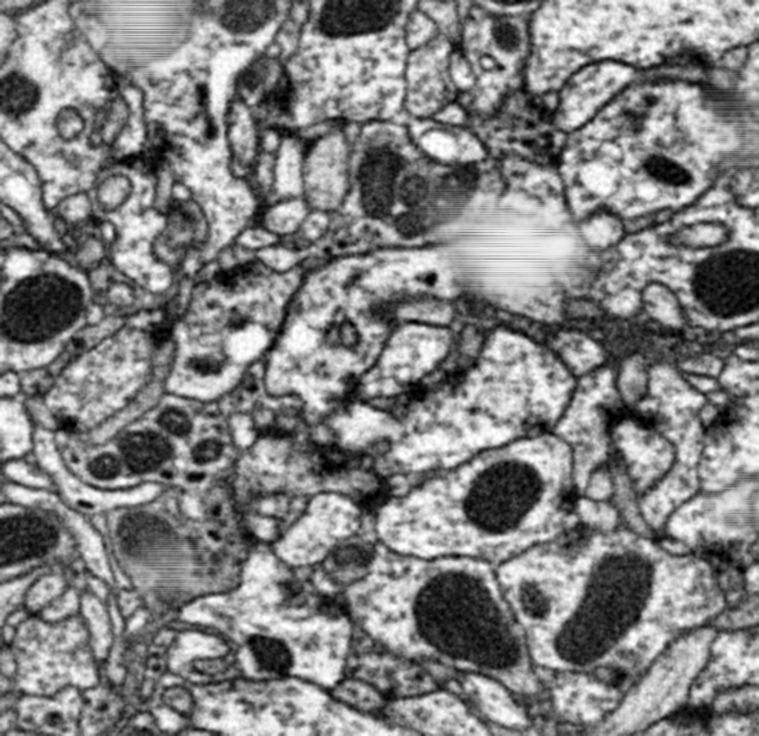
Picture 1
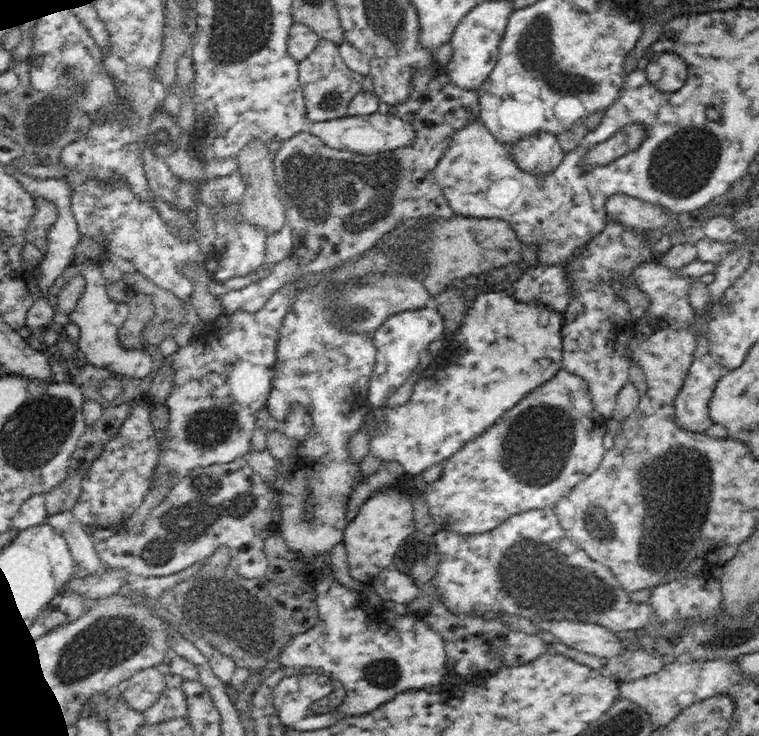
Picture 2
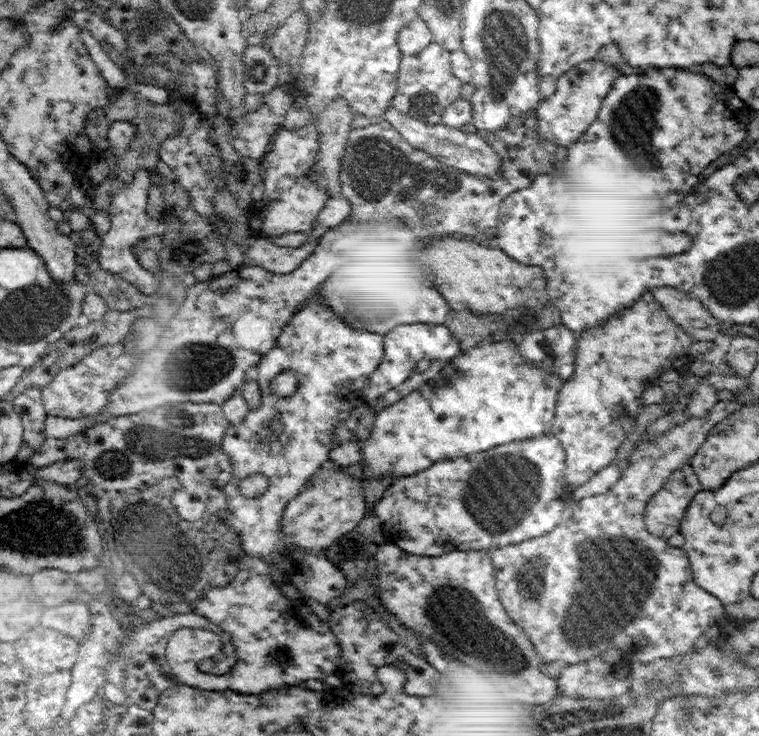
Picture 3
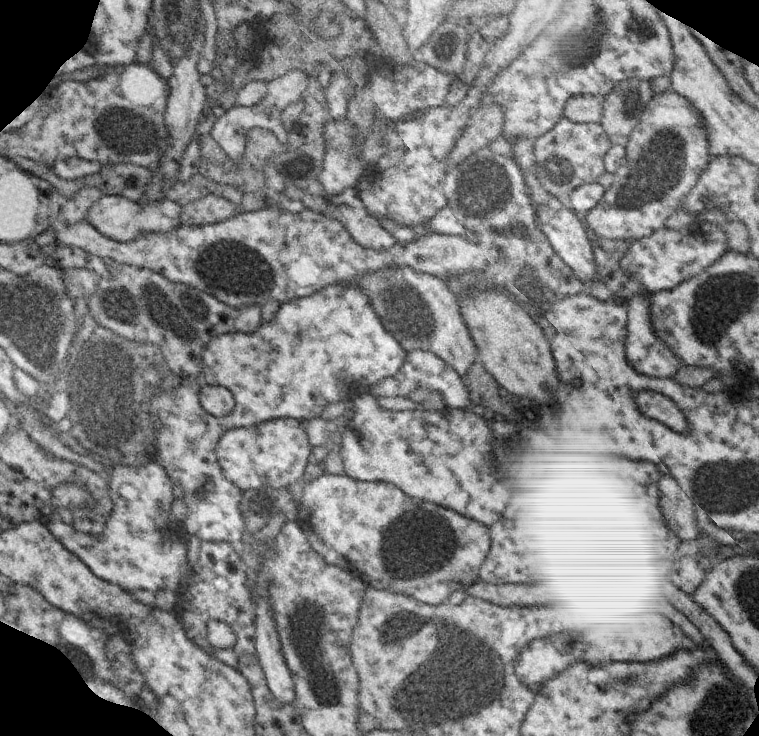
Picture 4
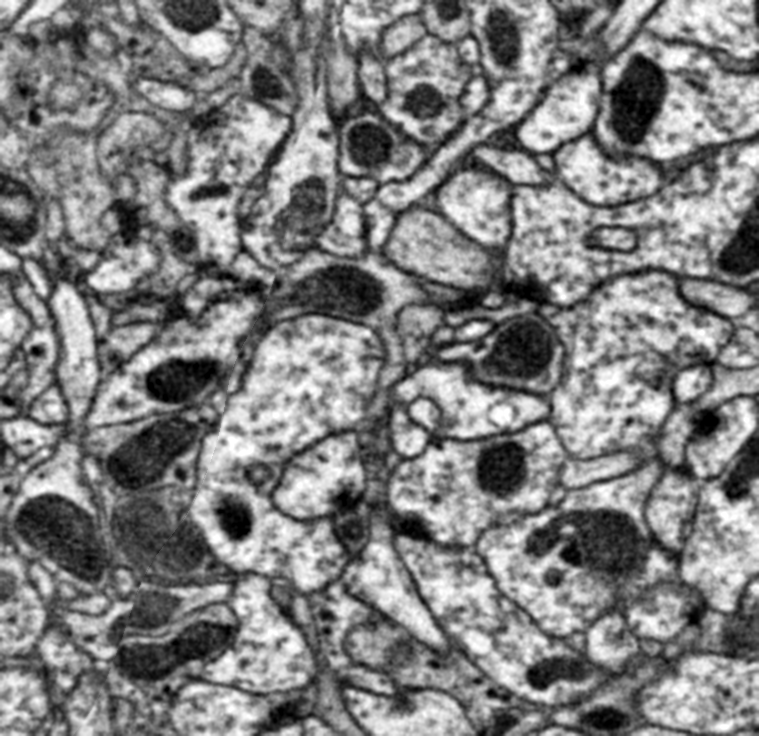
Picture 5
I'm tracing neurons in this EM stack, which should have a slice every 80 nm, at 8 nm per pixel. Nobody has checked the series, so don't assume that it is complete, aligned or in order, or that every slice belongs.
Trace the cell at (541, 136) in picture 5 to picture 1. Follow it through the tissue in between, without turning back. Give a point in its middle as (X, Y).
(587, 91)

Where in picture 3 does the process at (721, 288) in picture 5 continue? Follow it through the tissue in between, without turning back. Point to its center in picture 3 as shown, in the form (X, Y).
(691, 315)

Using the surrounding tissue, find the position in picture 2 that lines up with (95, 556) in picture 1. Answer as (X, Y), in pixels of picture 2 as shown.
(176, 642)

